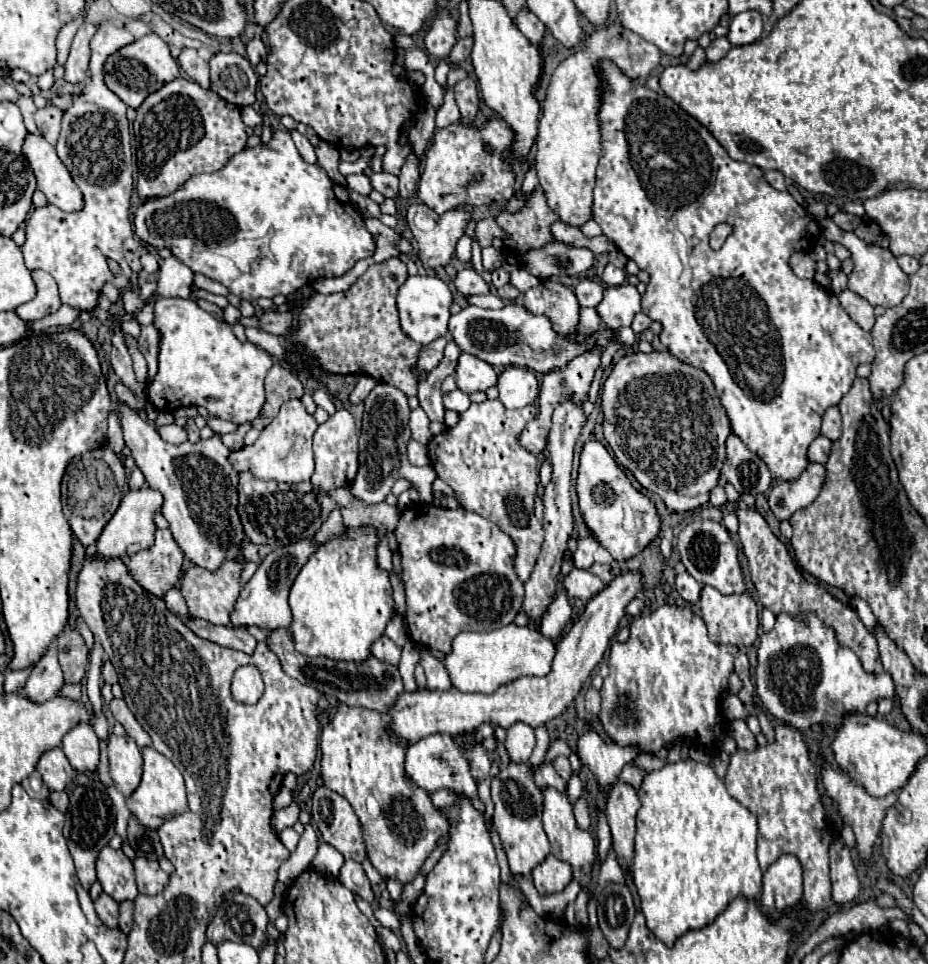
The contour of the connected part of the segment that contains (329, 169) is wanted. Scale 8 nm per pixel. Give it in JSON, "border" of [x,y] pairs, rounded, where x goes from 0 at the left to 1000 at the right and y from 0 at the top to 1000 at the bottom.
{"border":[[[345,146],[345,152],[341,155],[341,163],[343,163],[343,171],[349,173],[349,177],[353,179],[353,184],[364,190],[364,192],[373,192],[373,184],[364,177],[364,169],[366,169],[366,158],[360,150]]]}

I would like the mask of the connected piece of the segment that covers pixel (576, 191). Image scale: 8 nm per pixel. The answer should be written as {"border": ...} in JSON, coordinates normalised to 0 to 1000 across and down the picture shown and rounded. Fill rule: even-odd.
{"border":[[[655,26],[651,30],[642,30],[627,51],[599,70],[584,109],[575,173],[591,215],[616,235],[627,235],[638,227],[640,179],[647,163],[647,132],[642,117],[649,94],[642,67],[651,59],[662,63],[679,82],[690,82],[709,67],[711,53],[707,47],[694,43],[670,26]]]}

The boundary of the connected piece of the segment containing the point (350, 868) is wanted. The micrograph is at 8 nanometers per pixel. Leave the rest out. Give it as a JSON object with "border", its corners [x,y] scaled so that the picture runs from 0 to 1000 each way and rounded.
{"border":[[[371,893],[364,912],[366,912],[366,916],[371,920],[375,920],[377,924],[386,926],[390,933],[394,933],[394,935],[401,937],[403,926],[401,926],[399,914],[397,914],[397,910],[394,910],[394,906],[392,906],[392,901],[390,901],[388,895],[384,895],[384,893]]]}

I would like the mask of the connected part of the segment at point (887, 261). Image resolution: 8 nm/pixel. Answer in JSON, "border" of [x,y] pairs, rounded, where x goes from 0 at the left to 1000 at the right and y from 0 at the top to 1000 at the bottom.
{"border":[[[892,225],[886,227],[884,231],[884,240],[892,250],[903,250],[907,252],[912,258],[916,258],[918,262],[918,271],[920,271],[920,281],[914,285],[914,300],[929,306],[938,316],[950,316],[953,321],[966,318],[968,314],[972,314],[976,302],[978,302],[978,285],[968,277],[966,267],[957,260],[957,258],[948,258],[944,254],[935,254],[933,250],[925,248],[920,242],[916,240],[907,240],[903,233],[899,233]]]}

